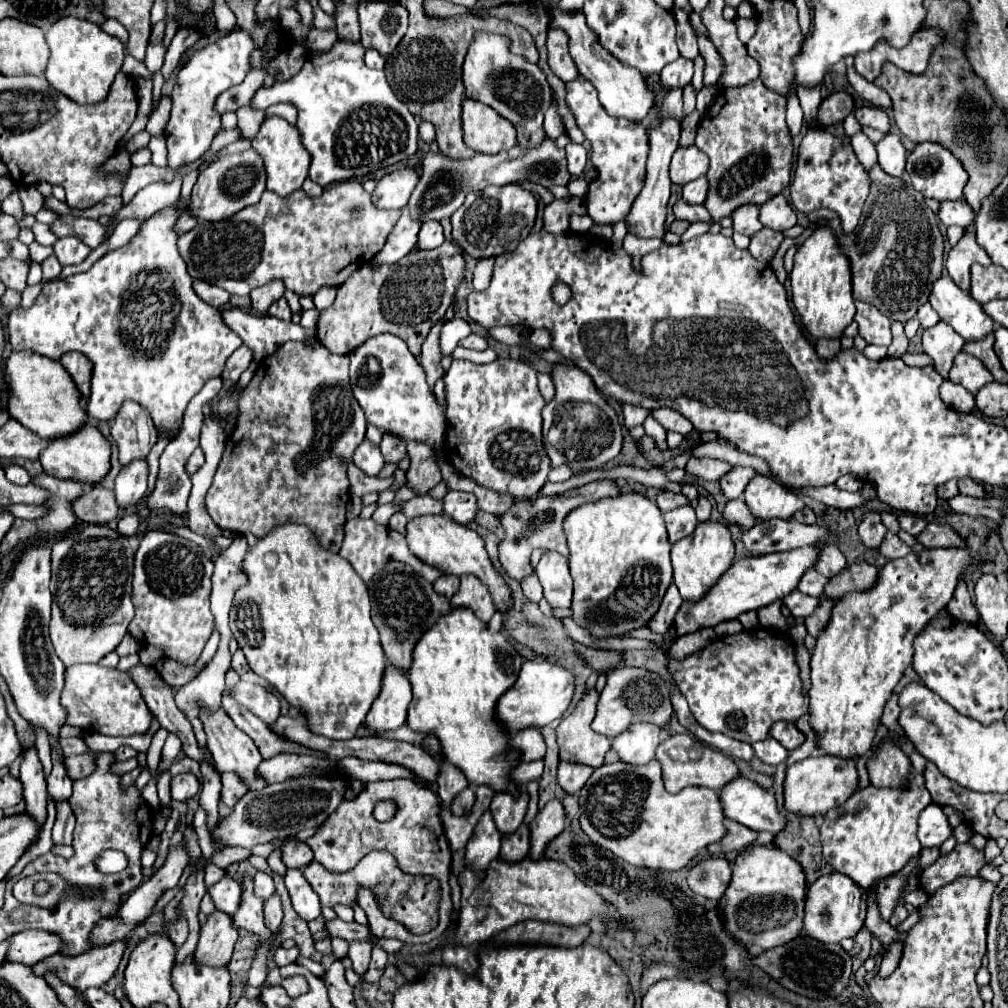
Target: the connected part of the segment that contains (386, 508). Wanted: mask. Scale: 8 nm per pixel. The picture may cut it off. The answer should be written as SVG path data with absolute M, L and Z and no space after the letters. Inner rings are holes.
M390 502L379 506L372 515L372 519L379 524L388 524L391 516L399 511L403 506L403 502Z

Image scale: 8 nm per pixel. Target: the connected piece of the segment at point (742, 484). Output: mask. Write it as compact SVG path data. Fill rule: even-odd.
M733 467L727 475L723 475L719 479L719 483L721 483L721 489L723 489L727 499L737 499L753 477L755 477L753 469L749 469L749 467Z

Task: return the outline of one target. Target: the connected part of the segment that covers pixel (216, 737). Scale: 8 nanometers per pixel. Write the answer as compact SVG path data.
M201 707L201 723L203 723L203 729L207 733L207 747L215 759L215 765L219 769L219 773L225 773L225 771L235 771L243 777L243 781L247 783L247 787L251 791L257 791L257 789L263 789L267 783L257 777L257 765L263 761L259 749L255 747L255 743L251 741L251 737L247 733L243 733L233 721L231 717L223 711L223 707L219 707L217 711L205 711L205 707Z

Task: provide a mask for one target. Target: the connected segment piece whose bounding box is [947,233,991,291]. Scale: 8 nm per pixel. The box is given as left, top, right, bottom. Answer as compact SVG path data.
M967 233L955 247L951 247L951 251L947 255L947 271L953 277L953 281L957 283L957 287L961 287L965 291L969 291L969 269L973 263L991 265L991 259L977 245L975 235Z

